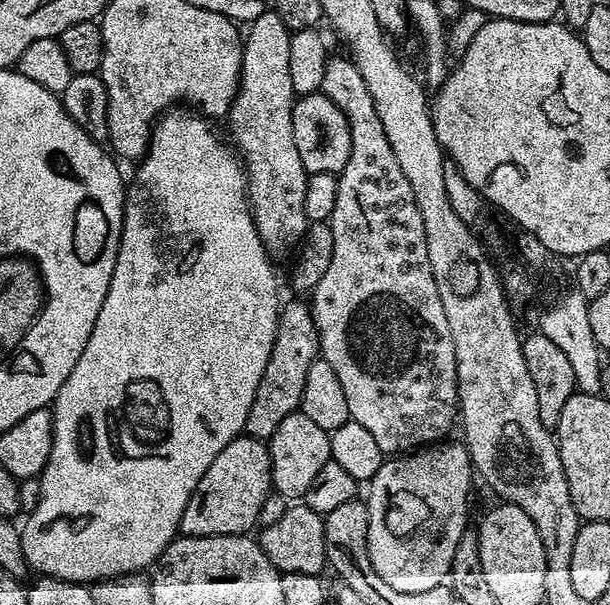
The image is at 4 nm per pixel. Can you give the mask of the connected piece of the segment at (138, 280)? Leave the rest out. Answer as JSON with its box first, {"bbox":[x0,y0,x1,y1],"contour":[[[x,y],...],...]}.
{"bbox":[20,109,279,585],"contour":[[[170,109],[166,111],[157,120],[153,128],[153,136],[149,139],[149,150],[144,158],[136,164],[136,167],[138,167],[137,172],[133,175],[133,180],[131,178],[128,180],[125,192],[125,212],[123,213],[123,225],[121,226],[121,244],[117,250],[115,269],[111,273],[111,285],[107,289],[107,297],[103,297],[103,309],[99,309],[99,317],[95,321],[95,329],[91,329],[91,337],[87,337],[87,345],[79,356],[79,361],[75,361],[75,369],[71,369],[71,377],[67,377],[67,381],[63,381],[59,393],[53,398],[51,404],[53,413],[51,455],[47,457],[47,465],[39,476],[41,492],[39,493],[38,504],[35,505],[33,511],[28,512],[26,519],[29,520],[26,521],[25,527],[23,523],[23,526],[20,528],[21,548],[25,554],[25,562],[29,564],[34,572],[41,571],[37,573],[40,573],[42,576],[51,579],[65,579],[68,583],[92,585],[99,579],[111,579],[114,575],[141,573],[146,570],[144,567],[152,568],[157,560],[160,559],[162,553],[165,552],[166,547],[173,542],[178,534],[181,518],[183,517],[183,509],[187,509],[187,501],[191,497],[195,485],[199,485],[203,473],[207,473],[207,465],[211,465],[211,461],[215,461],[215,457],[219,457],[219,453],[223,453],[223,449],[232,439],[236,439],[238,435],[244,432],[247,413],[251,413],[253,402],[255,401],[255,389],[259,389],[259,381],[263,377],[263,369],[267,369],[267,361],[271,357],[271,349],[277,336],[277,316],[279,314],[277,279],[273,276],[272,265],[269,264],[269,259],[271,260],[270,252],[266,251],[263,241],[259,237],[257,226],[253,220],[253,212],[249,209],[247,176],[242,160],[239,158],[238,152],[224,138],[221,140],[217,136],[217,131],[212,126],[216,127],[206,116],[194,113],[189,109]]]}

